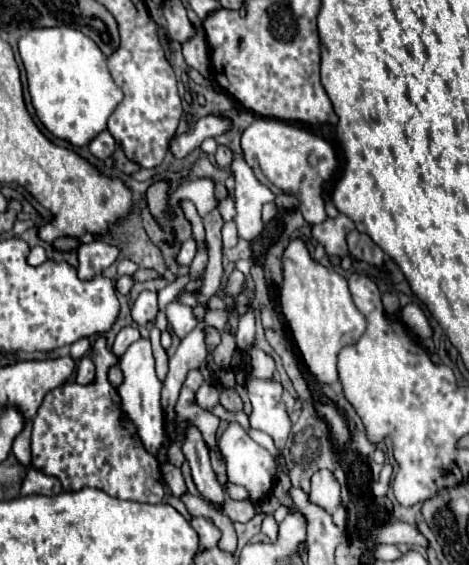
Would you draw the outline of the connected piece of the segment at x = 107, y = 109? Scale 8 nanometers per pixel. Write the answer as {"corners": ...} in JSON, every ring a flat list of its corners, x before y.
{"corners":[[73,27,31,29,19,39,19,55,27,73,31,103,49,133,81,147,107,129,107,119,121,103,123,93,111,79,107,57,87,35]]}

